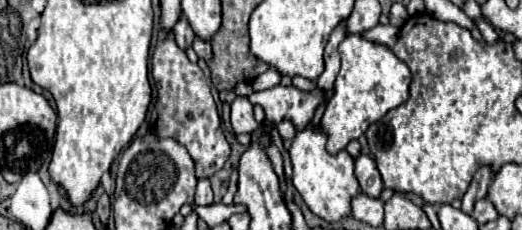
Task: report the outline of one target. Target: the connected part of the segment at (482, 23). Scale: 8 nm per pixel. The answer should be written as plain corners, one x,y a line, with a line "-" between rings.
473,19
473,23
479,27
479,31
481,31
481,35
483,35
483,39
485,39
487,43
495,43
495,41
497,41
495,29
493,29
485,19

